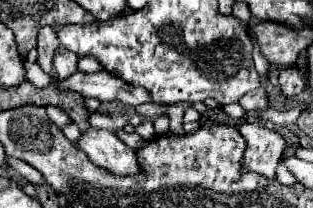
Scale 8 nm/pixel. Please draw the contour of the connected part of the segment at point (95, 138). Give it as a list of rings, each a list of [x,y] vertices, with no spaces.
[[[90,128],[88,132],[82,134],[82,138],[76,142],[76,146],[80,150],[84,150],[96,166],[106,168],[112,174],[128,176],[128,174],[138,174],[140,172],[136,150],[126,146],[110,130]]]

